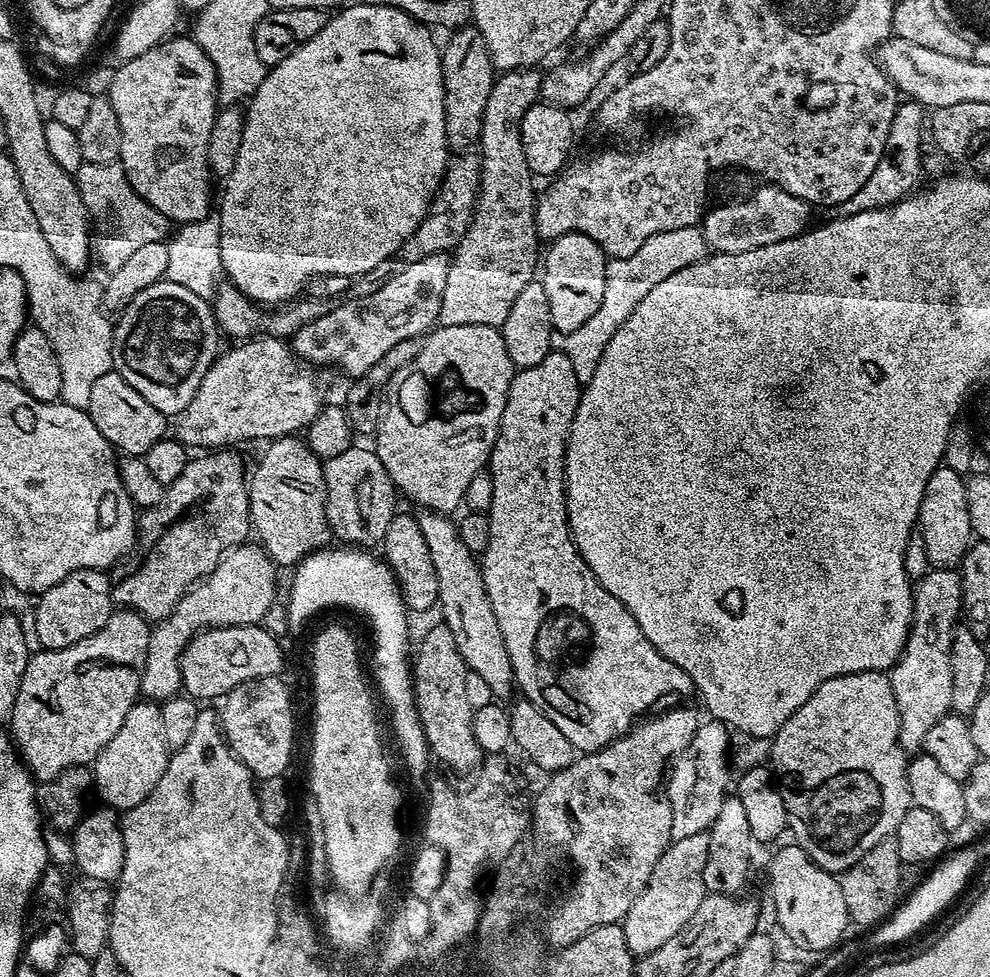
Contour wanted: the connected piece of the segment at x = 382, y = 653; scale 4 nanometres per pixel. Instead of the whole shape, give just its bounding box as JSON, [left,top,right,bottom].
[286,551,430,784]

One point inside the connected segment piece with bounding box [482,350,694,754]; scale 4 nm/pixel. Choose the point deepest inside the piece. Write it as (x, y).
(577, 654)

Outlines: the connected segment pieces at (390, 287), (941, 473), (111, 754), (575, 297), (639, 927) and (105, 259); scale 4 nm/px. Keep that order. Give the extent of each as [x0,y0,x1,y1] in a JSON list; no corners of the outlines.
[[290,254,449,378],[918,466,974,569],[94,702,170,810],[542,232,608,333],[622,832,710,957],[74,161,168,275]]

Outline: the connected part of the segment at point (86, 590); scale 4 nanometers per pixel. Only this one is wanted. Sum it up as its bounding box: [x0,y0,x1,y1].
[34,568,114,649]

